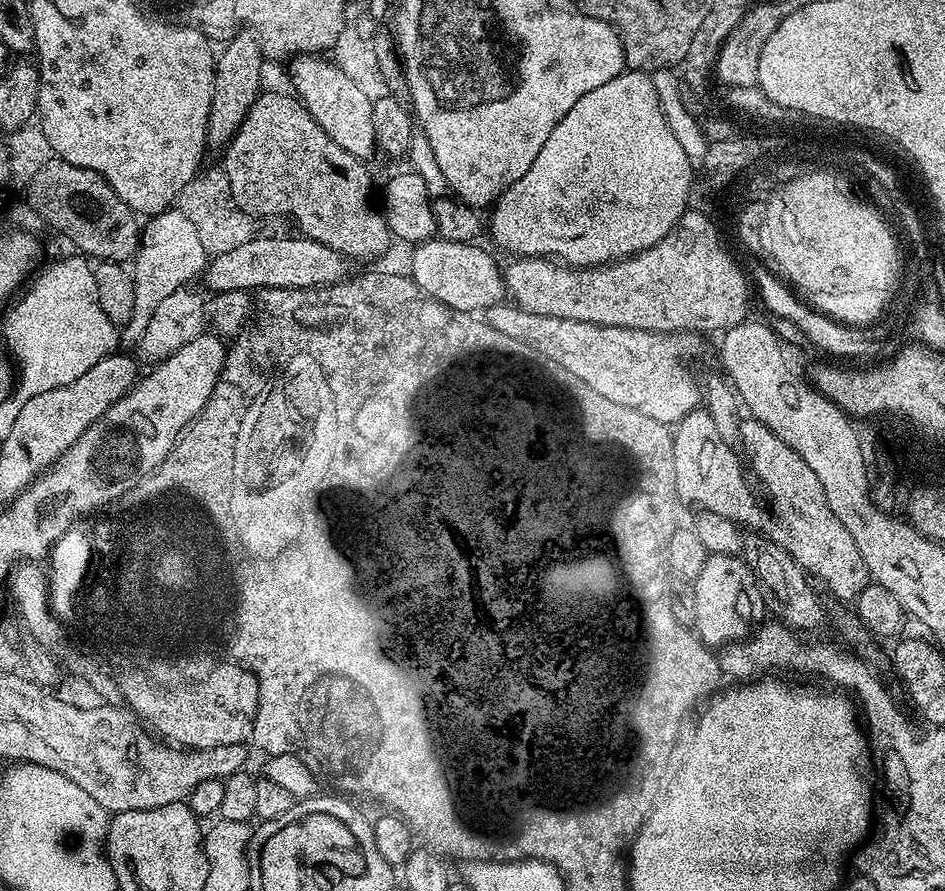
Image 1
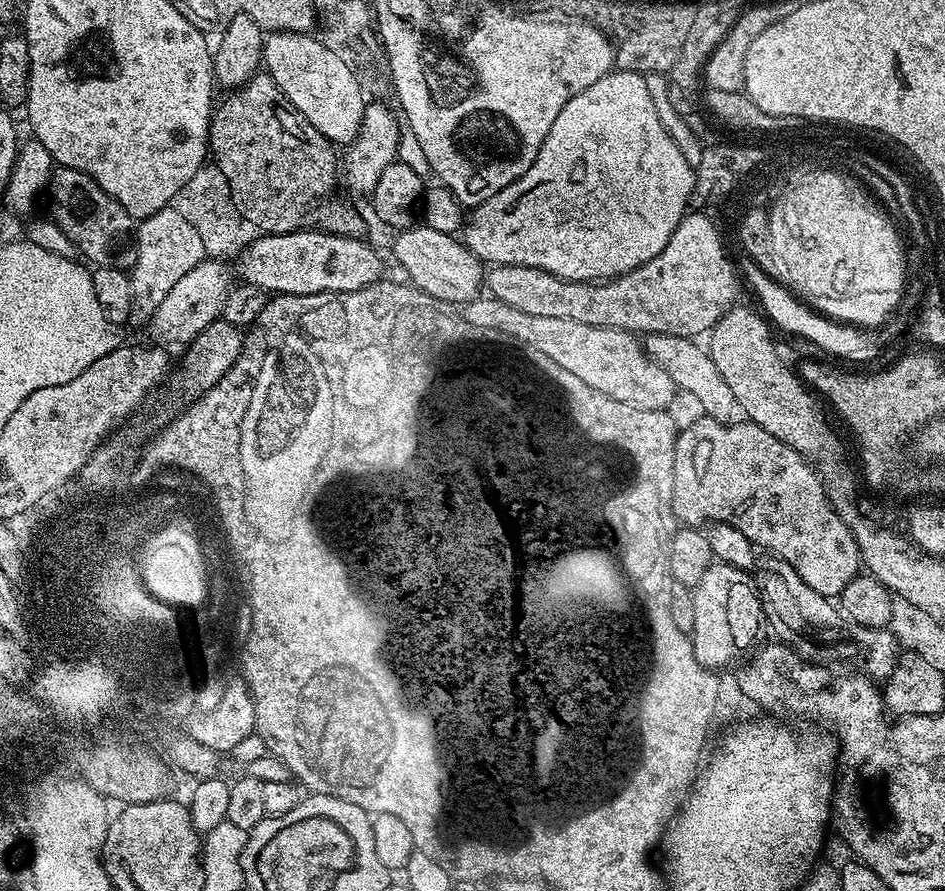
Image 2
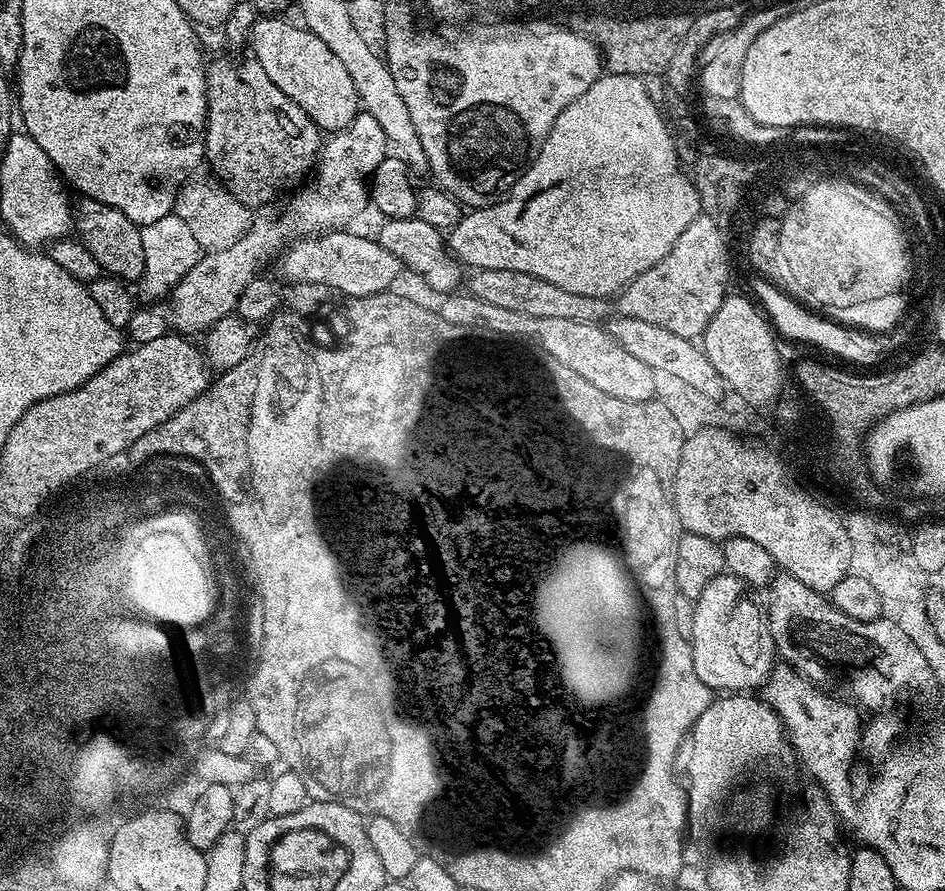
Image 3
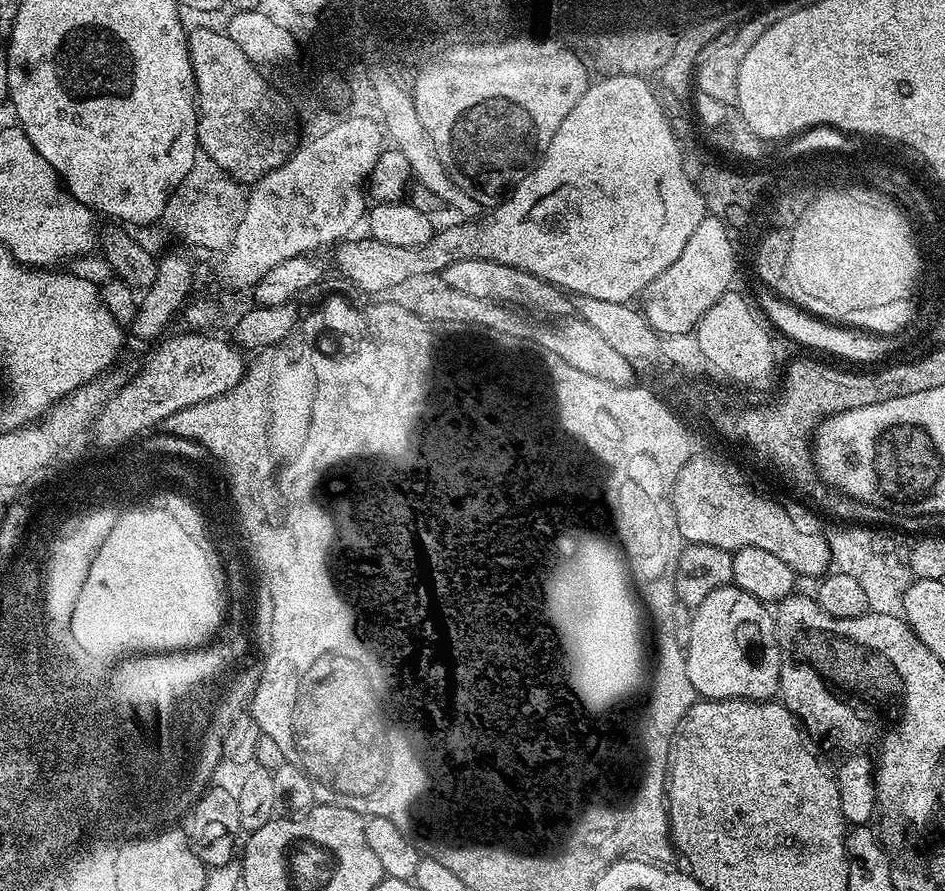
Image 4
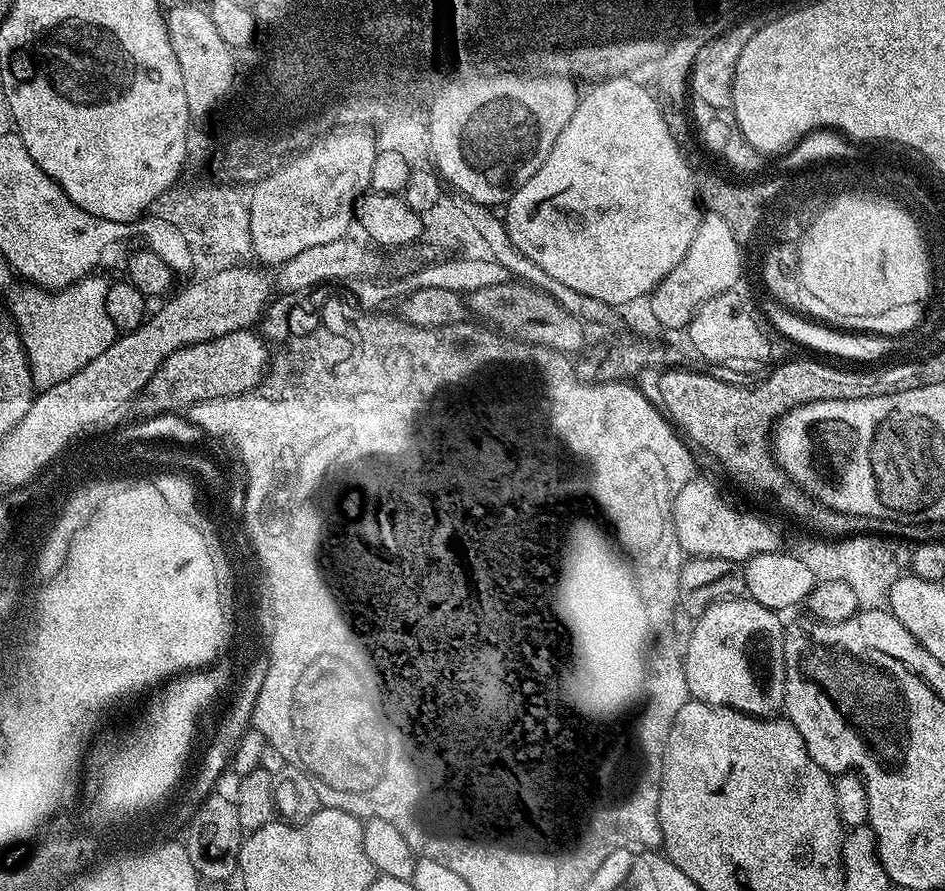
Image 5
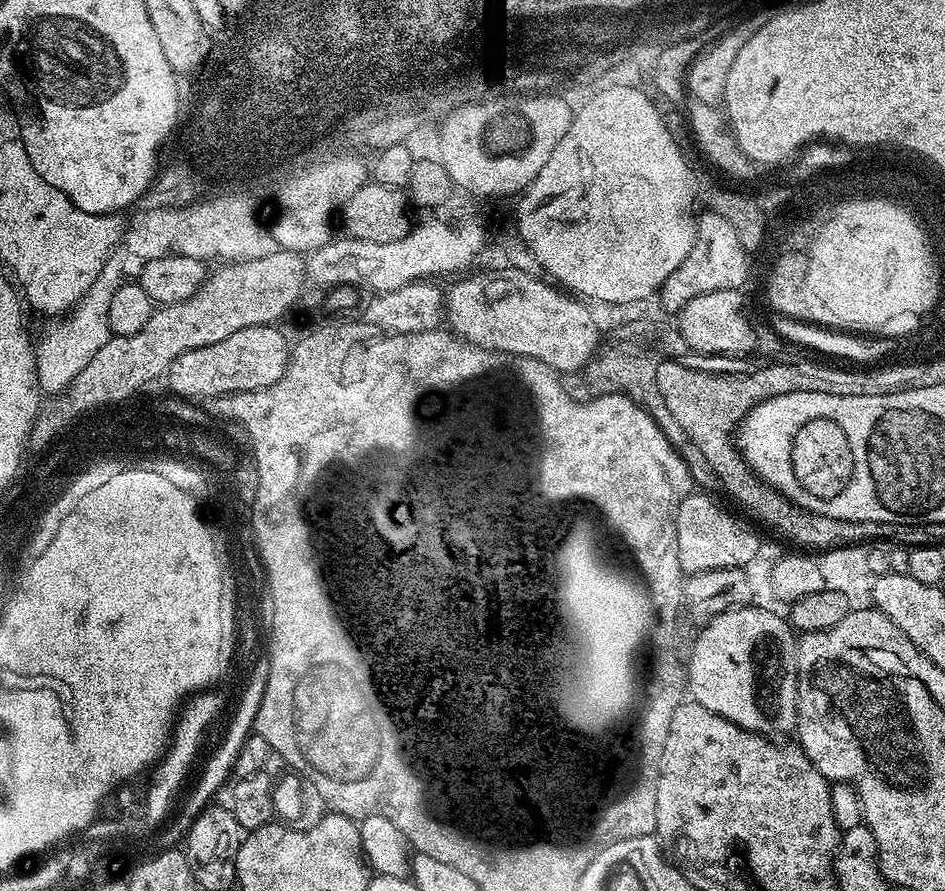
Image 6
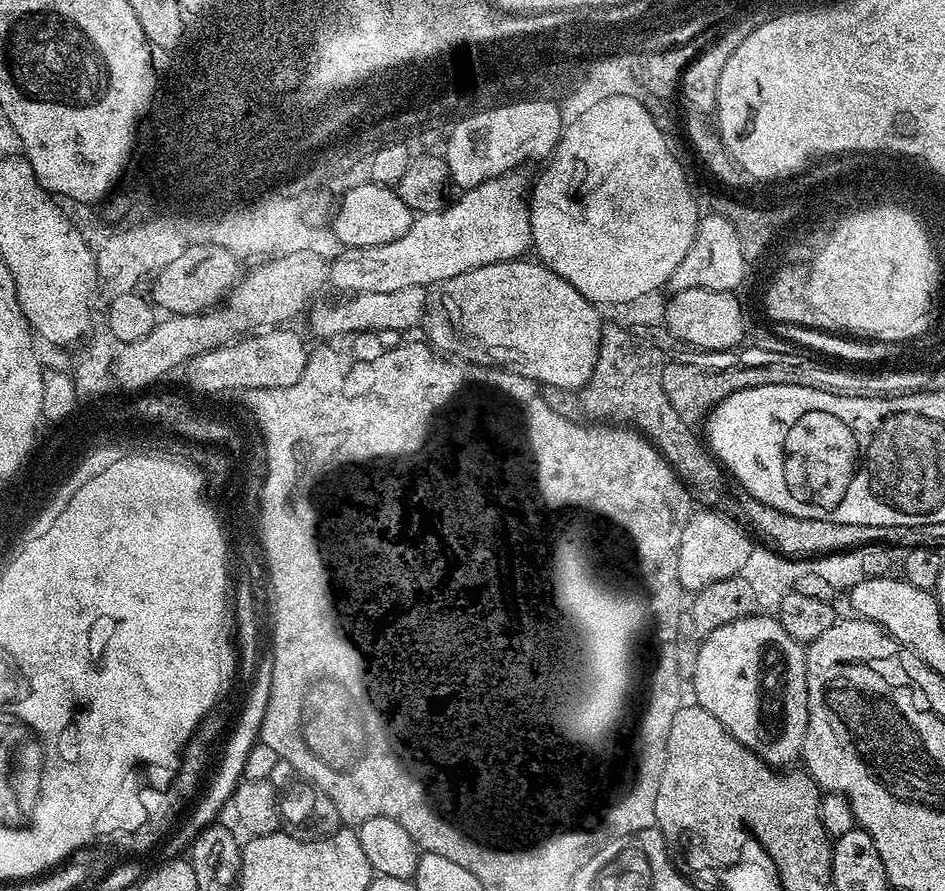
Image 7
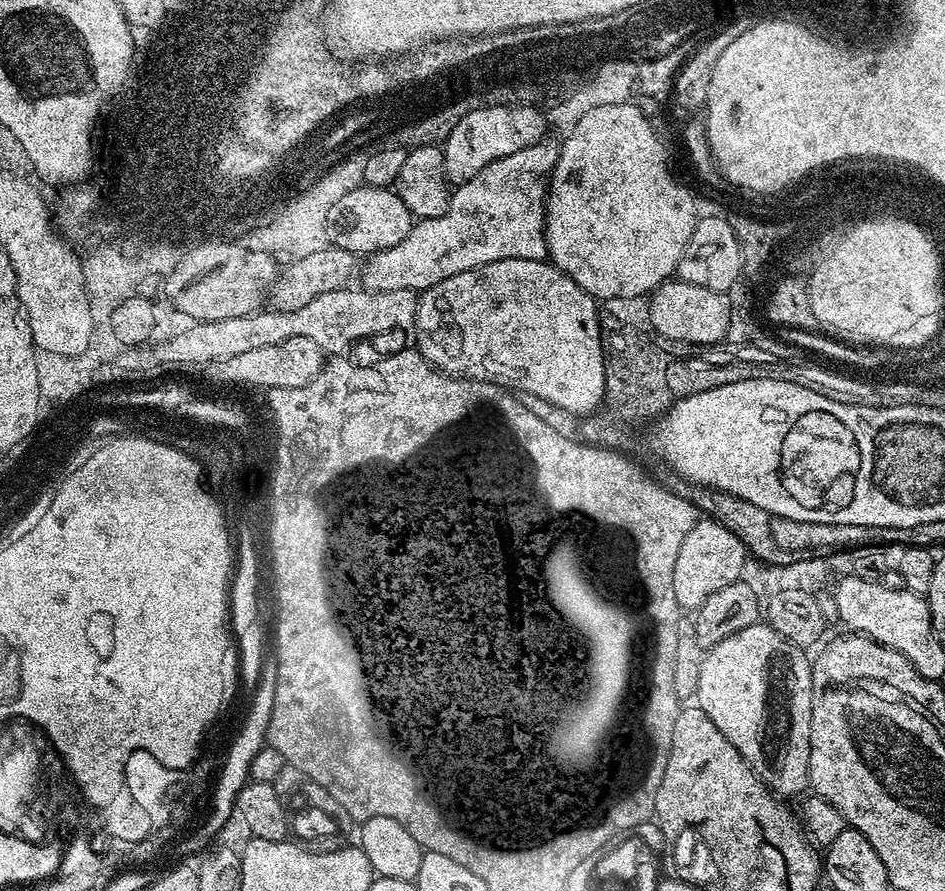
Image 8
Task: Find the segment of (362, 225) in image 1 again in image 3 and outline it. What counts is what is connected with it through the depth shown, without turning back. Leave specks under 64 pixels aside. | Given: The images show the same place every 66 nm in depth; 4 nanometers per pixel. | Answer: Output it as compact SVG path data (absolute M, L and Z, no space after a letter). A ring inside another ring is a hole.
M255 58L248 60L216 60L207 65L208 117L204 127L204 155L212 163L215 173L224 173L224 178L236 192L241 203L259 209L267 205L283 188L295 189L313 175L316 161L320 158L322 132L315 122L266 75L266 70Z

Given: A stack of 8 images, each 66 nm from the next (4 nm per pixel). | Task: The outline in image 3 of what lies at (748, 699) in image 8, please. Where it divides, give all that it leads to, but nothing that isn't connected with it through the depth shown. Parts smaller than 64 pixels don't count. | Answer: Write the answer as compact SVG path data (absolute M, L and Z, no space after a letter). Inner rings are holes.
M721 574L708 583L695 601L694 634L690 641L694 674L698 674L708 688L721 688L719 691L724 694L744 694L759 689L771 675L777 655L761 605L759 608L748 593L749 589L738 577Z

